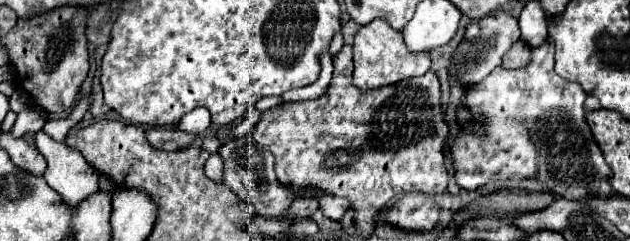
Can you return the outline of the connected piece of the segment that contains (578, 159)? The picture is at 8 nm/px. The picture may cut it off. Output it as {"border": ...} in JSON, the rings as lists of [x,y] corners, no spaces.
{"border":[[[546,41],[544,45],[536,47],[536,49],[532,51],[532,61],[530,61],[530,65],[524,67],[524,69],[514,69],[514,71],[510,71],[510,69],[504,69],[502,65],[496,67],[486,79],[482,79],[482,83],[474,85],[474,89],[466,95],[466,107],[472,109],[474,113],[482,115],[482,117],[478,117],[478,119],[474,121],[474,123],[476,123],[476,131],[464,129],[464,133],[462,133],[462,135],[454,141],[454,145],[452,145],[452,157],[454,157],[454,167],[456,167],[456,181],[458,181],[458,185],[460,185],[462,189],[474,191],[474,189],[486,185],[488,181],[492,181],[492,179],[496,179],[496,177],[500,177],[500,179],[506,179],[506,177],[520,177],[520,179],[522,179],[522,177],[538,177],[540,181],[546,183],[548,189],[552,189],[554,193],[558,193],[558,195],[562,195],[562,197],[566,197],[566,199],[580,199],[580,197],[588,197],[588,195],[612,195],[614,191],[612,191],[610,185],[606,183],[606,179],[610,177],[610,169],[608,169],[608,165],[604,163],[602,151],[600,151],[600,147],[596,145],[596,141],[594,141],[594,137],[592,137],[592,133],[590,133],[590,129],[588,129],[588,125],[586,125],[586,121],[584,121],[584,113],[586,113],[586,111],[584,111],[584,99],[586,99],[586,93],[584,93],[584,89],[582,89],[578,83],[566,81],[566,79],[562,79],[560,75],[556,75],[556,71],[554,71],[554,43],[552,43],[552,41]]]}

